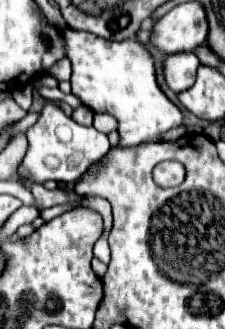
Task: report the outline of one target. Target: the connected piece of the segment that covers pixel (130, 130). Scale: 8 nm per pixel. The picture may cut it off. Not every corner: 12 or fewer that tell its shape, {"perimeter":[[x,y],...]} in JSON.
{"perimeter":[[69,29],[73,95],[117,119],[119,145],[183,123],[133,37]]}

